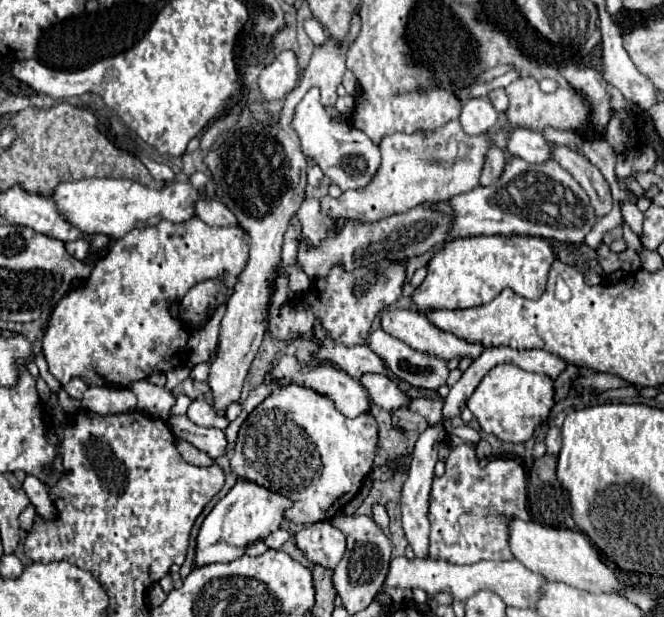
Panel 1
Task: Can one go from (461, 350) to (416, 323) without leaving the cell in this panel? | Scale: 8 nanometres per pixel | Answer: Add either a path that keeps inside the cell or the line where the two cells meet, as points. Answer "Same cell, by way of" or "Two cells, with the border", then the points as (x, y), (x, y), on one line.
Same cell, by way of (450, 349)

